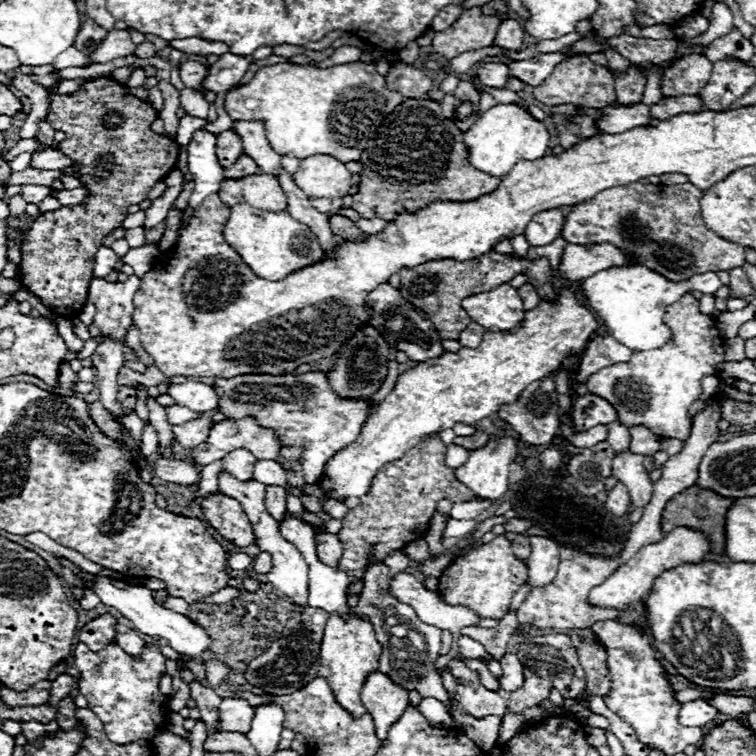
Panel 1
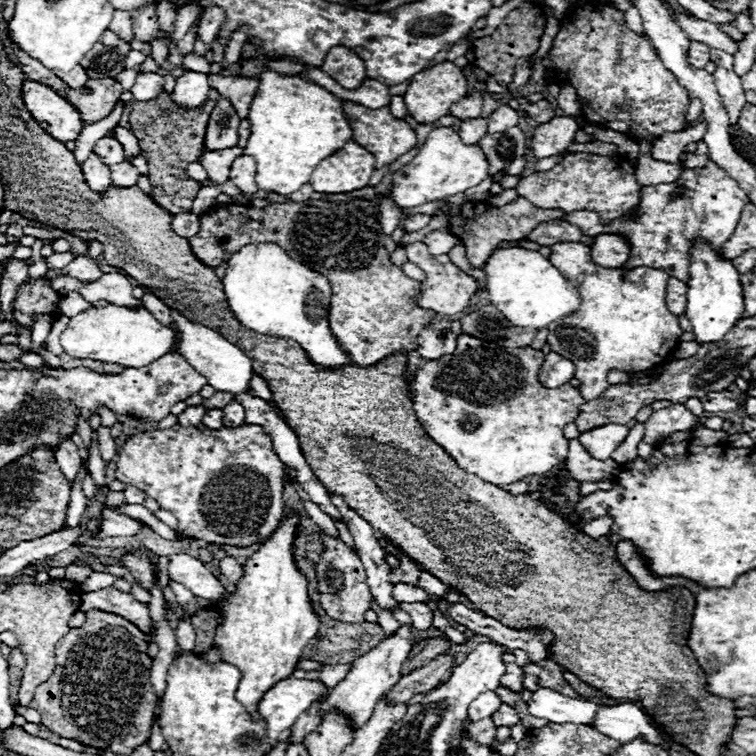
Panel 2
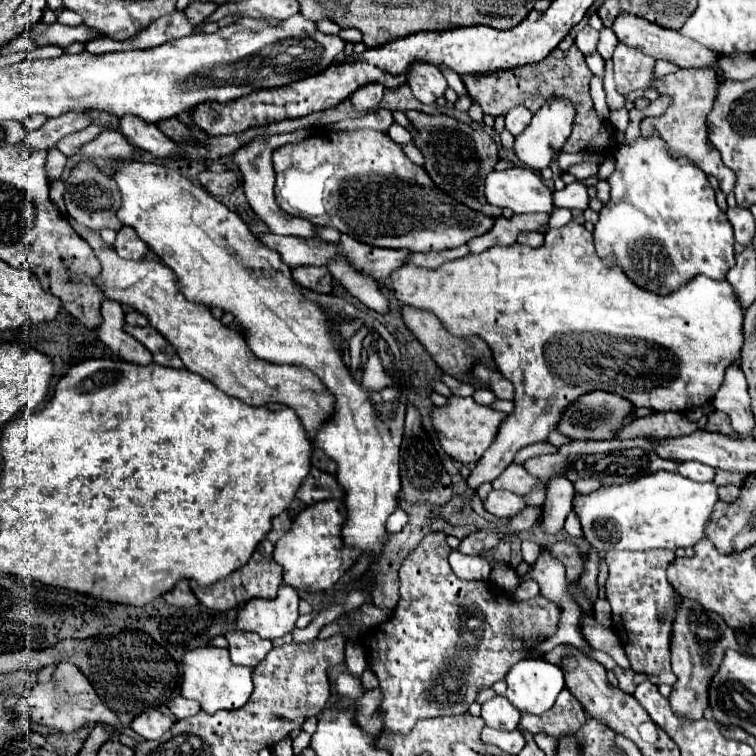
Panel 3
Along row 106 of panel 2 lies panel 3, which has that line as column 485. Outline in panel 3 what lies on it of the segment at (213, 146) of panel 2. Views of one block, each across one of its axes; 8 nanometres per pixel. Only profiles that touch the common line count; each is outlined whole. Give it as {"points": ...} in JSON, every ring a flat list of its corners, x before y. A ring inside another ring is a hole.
{"points":[[378,130,356,132,320,132,310,134,296,144,286,144,274,150,276,170,276,202,282,210,302,216,316,226,332,226,358,242,380,248,406,248,412,252,430,252,444,248,458,248,476,236,486,234,494,218,478,210,454,202,446,192,438,190,424,168,408,160,402,148]]}

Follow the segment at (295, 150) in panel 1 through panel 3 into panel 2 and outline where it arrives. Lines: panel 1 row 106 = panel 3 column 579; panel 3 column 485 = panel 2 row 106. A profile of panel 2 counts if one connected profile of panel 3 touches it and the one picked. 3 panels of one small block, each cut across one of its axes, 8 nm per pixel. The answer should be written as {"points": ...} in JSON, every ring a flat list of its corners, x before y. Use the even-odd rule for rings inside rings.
{"points":[[264,72,248,114,252,134,244,154,256,160,256,186,264,192,292,194,308,184,320,160,334,154,352,138,352,128,342,112,342,100,322,86,298,76],[474,92,472,96,466,96,466,100,454,104,450,114,458,118,478,118,480,112,482,112,482,94]]}

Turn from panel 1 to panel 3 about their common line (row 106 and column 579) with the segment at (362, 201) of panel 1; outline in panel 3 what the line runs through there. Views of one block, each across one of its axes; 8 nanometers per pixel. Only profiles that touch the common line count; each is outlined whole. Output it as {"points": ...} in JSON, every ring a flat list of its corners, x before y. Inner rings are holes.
{"points":[[594,390,590,394,582,394,574,406,566,408,566,414,558,420,556,430,570,440,614,440,616,432,624,428,632,420,634,404,626,402,626,398,618,398,618,394,606,394,604,390]]}

